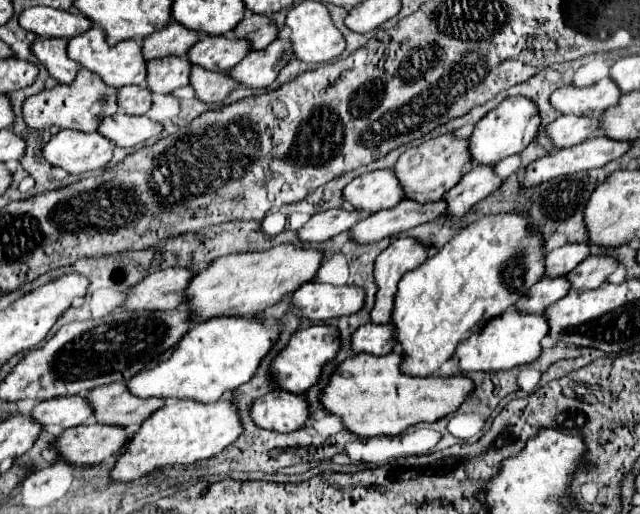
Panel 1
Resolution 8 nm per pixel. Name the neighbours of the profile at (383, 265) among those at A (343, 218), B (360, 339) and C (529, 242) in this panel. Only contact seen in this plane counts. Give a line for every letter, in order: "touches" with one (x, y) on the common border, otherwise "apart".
A: apart
B: touches (378, 323)
C: touches (398, 283)

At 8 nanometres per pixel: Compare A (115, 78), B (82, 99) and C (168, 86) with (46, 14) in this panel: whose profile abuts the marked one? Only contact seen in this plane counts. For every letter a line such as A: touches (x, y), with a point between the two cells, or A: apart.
A: touches (80, 33)
B: apart
C: apart

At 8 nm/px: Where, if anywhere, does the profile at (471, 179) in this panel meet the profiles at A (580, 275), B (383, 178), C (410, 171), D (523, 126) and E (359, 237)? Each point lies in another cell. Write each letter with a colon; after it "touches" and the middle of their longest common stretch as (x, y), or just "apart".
A: apart
B: apart
C: touches (456, 183)
D: touches (481, 165)
E: touches (445, 206)

